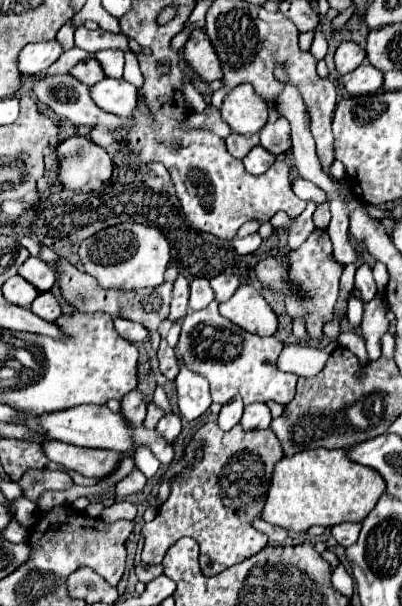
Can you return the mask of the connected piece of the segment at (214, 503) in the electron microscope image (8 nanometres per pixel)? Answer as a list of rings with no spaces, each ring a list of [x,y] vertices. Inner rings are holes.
[[[206,422],[190,440],[184,450],[184,460],[190,464],[180,474],[170,480],[170,496],[168,500],[158,506],[158,514],[152,522],[146,522],[142,528],[144,536],[144,550],[142,550],[142,564],[160,564],[166,550],[182,536],[192,536],[200,544],[200,568],[204,576],[216,576],[218,572],[244,562],[246,558],[258,554],[268,542],[268,536],[254,528],[252,520],[260,518],[262,504],[266,500],[266,492],[270,488],[270,476],[274,472],[274,462],[282,458],[282,446],[270,428],[266,430],[250,430],[244,432],[238,424],[236,428],[224,432],[218,428],[216,422]],[[198,444],[202,444],[202,458],[196,458]]]

